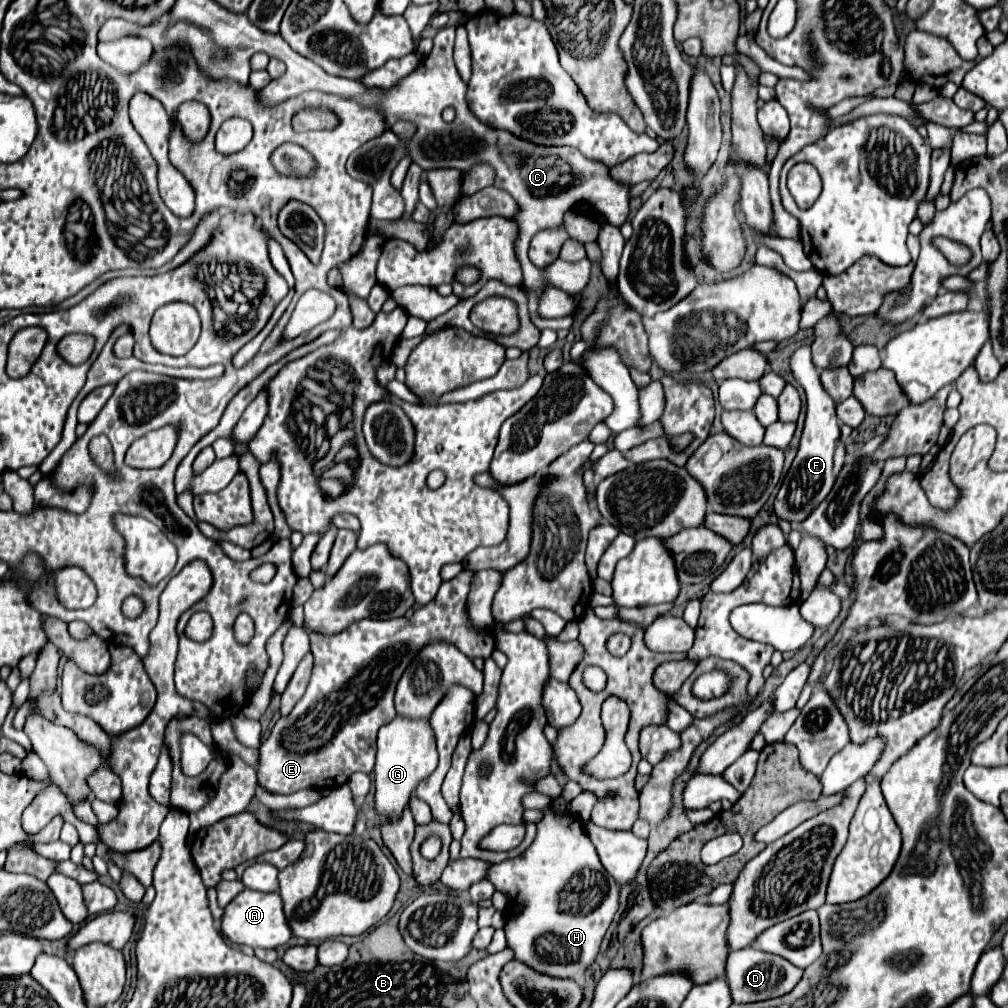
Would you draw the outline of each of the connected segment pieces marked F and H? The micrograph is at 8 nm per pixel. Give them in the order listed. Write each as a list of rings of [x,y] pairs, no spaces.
[[[800,346],[790,356],[790,372],[794,380],[804,388],[806,392],[806,420],[804,430],[798,446],[798,454],[780,486],[780,492],[774,502],[774,510],[778,518],[788,520],[790,524],[798,524],[810,516],[810,512],[828,496],[830,488],[834,486],[834,480],[844,464],[844,444],[840,440],[840,426],[836,418],[836,404],[834,400],[824,392],[820,384],[820,372],[812,362],[810,346]]]
[[[550,804],[542,810],[542,820],[536,826],[538,834],[534,844],[522,856],[490,866],[486,880],[510,898],[510,910],[514,906],[520,908],[520,912],[514,916],[506,916],[504,924],[506,946],[514,952],[514,960],[552,978],[576,978],[576,974],[584,968],[590,968],[598,956],[600,942],[618,910],[620,886],[602,868],[594,844],[574,814],[558,814]]]

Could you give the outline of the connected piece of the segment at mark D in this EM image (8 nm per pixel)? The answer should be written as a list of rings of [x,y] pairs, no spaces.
[[[754,948],[730,952],[726,960],[726,980],[734,1004],[748,1004],[748,1002],[760,1002],[784,996],[798,984],[800,978],[802,970],[794,968],[788,960],[782,960],[780,956],[770,956],[768,952],[758,952]]]

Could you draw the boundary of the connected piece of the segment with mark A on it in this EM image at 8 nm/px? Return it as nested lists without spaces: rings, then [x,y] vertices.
[[[244,888],[242,894],[238,894],[224,908],[222,932],[234,944],[242,944],[242,946],[250,946],[250,948],[278,948],[292,938],[290,926],[286,924],[286,918],[284,918],[280,894],[278,892],[266,894],[266,892],[256,892],[256,890],[248,890],[248,888]]]

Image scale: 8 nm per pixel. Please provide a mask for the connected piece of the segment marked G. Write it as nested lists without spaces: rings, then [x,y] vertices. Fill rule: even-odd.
[[[396,716],[392,722],[380,728],[378,732],[378,756],[376,756],[376,810],[380,818],[398,818],[402,808],[408,806],[412,792],[416,790],[418,782],[430,776],[438,764],[436,740],[434,730],[428,718],[406,718]]]

